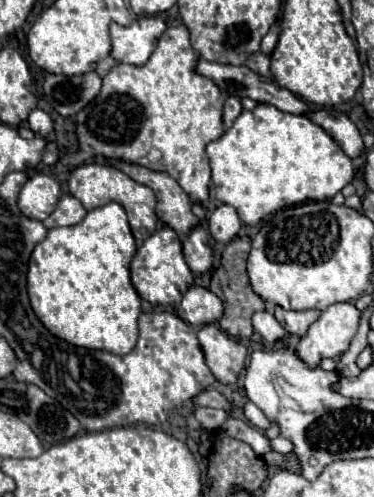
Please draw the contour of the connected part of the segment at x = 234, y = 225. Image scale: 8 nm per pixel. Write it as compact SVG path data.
M221 204L215 208L215 212L209 216L209 232L217 242L227 244L241 228L241 220L237 216L237 210L233 206Z

